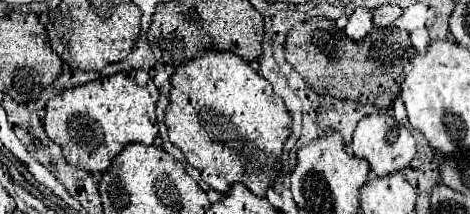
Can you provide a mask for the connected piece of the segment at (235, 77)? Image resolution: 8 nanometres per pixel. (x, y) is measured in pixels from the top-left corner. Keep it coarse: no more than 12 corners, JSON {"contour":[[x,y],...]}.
{"contour":[[235,53],[175,69],[169,139],[221,195],[283,171],[293,125]]}

